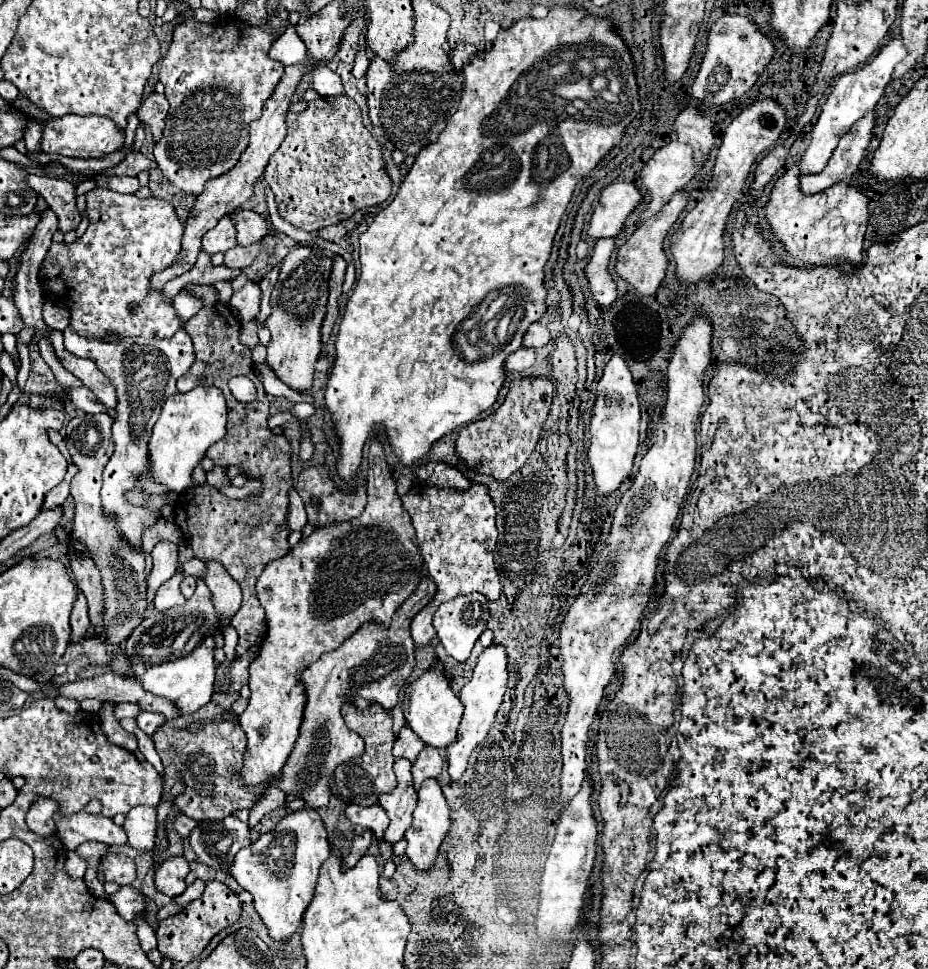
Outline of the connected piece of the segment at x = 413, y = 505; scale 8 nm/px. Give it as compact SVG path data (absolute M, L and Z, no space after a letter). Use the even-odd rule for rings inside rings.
M473 482L467 492L457 492L451 488L421 492L421 488L415 488L403 494L401 500L417 530L417 546L421 548L429 578L437 586L435 598L411 622L411 636L415 646L425 646L435 636L433 614L439 604L471 592L479 592L489 600L497 600L501 596L503 584L493 560L497 542L495 506L487 486L477 482Z

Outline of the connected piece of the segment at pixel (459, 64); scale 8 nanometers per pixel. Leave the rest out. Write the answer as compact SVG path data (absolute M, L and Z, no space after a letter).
M459 44L452 54L452 63L456 72L461 72L465 63L472 60L477 53L477 49L471 44Z

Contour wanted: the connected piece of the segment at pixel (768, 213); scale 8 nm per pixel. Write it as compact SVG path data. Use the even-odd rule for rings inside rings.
M793 164L785 170L783 176L777 178L771 190L771 200L765 206L765 218L771 224L775 236L789 250L789 254L803 264L821 266L833 258L845 258L859 266L869 218L867 196L845 182L829 186L819 194L803 194L799 190L799 176L799 164Z

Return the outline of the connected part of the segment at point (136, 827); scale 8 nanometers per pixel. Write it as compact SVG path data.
M137 806L125 816L125 832L129 836L129 846L137 852L149 852L155 840L155 826L157 826L157 810Z

